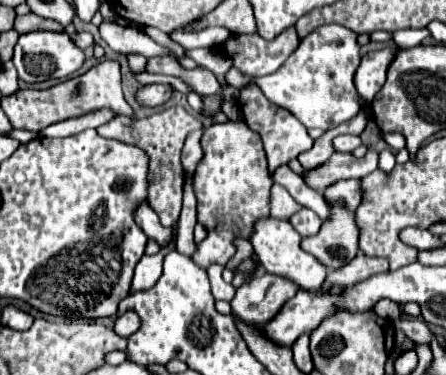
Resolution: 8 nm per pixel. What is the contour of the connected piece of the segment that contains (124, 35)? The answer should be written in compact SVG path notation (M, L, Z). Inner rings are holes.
M102 23L98 27L100 37L108 43L108 47L116 53L142 53L144 57L154 57L160 53L170 53L166 47L154 43L148 35L144 35L138 27L122 27L116 23Z

